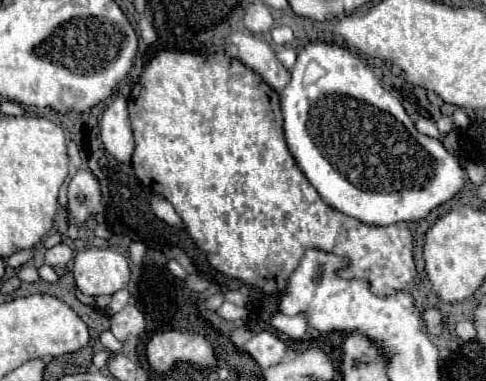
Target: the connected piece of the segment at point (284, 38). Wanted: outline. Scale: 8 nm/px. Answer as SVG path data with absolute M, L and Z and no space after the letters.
M280 25L280 27L276 27L276 29L272 31L272 39L274 39L276 45L288 45L288 43L294 41L294 33L292 33L290 27Z

